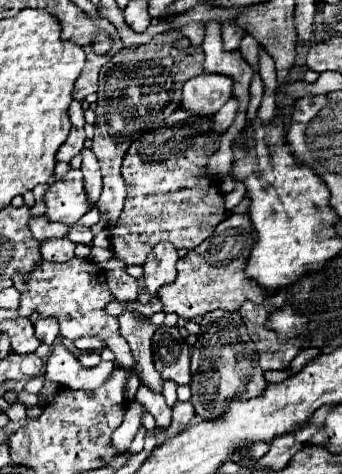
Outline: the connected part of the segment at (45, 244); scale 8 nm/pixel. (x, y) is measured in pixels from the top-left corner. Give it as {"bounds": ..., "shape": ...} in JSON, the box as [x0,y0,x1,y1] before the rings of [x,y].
{"bounds":[41,238,75,262],"shape":[[[47,238],[41,242],[41,256],[49,262],[67,262],[75,256],[73,250],[75,244],[67,238]]]}

